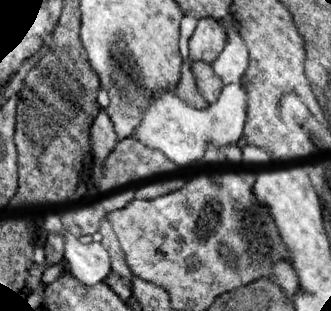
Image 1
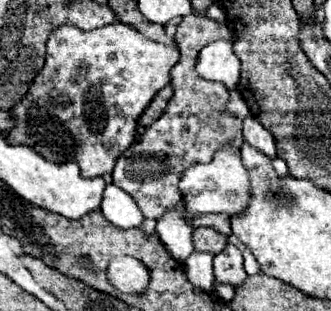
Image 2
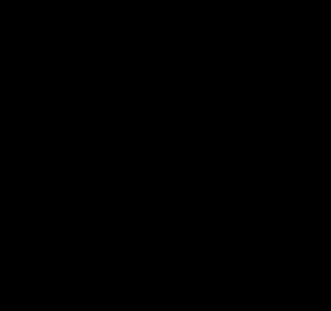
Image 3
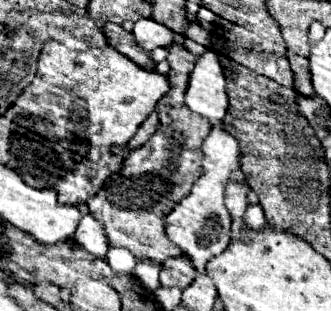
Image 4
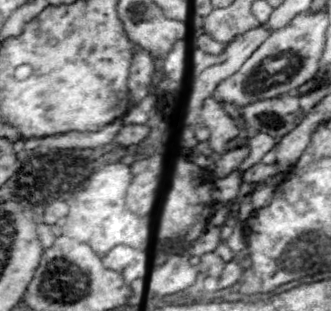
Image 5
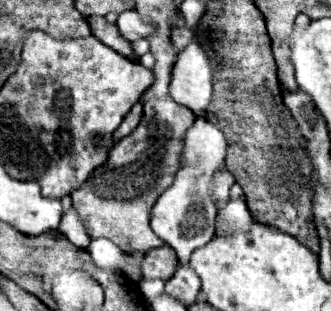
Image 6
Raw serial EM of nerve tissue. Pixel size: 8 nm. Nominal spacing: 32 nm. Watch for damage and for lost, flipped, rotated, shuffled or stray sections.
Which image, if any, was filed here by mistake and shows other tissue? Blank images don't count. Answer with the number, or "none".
5

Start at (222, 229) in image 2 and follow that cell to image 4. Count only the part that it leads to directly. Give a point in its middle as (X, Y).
(132, 205)

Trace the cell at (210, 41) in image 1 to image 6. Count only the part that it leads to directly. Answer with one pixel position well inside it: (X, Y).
(185, 285)

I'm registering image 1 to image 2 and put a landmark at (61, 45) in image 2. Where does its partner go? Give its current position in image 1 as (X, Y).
(194, 299)

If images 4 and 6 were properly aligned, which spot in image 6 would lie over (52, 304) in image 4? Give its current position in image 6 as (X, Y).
(35, 295)

